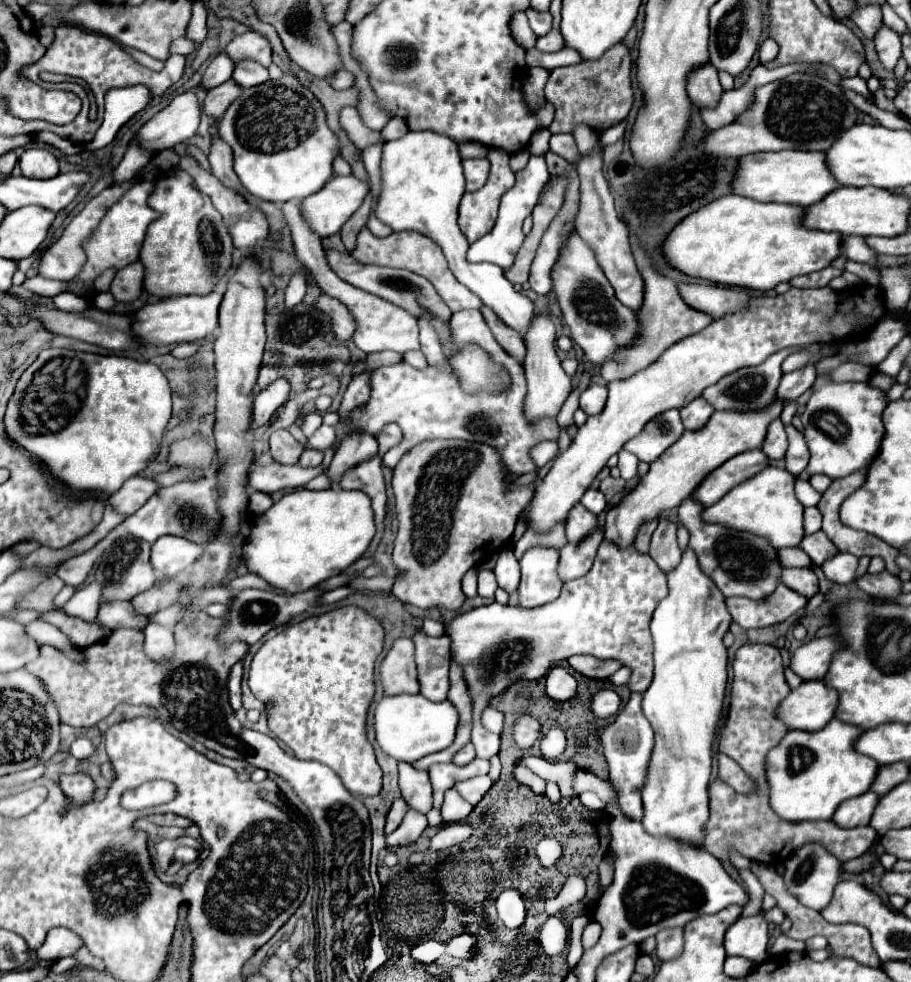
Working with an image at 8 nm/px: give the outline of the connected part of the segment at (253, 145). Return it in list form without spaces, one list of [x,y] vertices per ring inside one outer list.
[[[291,75],[277,81],[243,89],[239,97],[227,107],[219,123],[221,139],[233,149],[233,169],[249,193],[259,199],[285,203],[291,199],[305,199],[317,193],[333,175],[333,159],[339,155],[337,135],[325,123],[325,111],[315,95]]]

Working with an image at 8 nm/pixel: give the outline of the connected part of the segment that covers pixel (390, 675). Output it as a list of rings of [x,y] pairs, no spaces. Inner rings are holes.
[[[409,637],[395,639],[387,657],[379,667],[379,677],[385,695],[419,693],[417,673],[415,673],[415,645]]]

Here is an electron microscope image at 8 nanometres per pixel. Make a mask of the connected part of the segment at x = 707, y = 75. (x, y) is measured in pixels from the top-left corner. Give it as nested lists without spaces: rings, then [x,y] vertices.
[[[703,65],[695,69],[687,83],[687,93],[697,109],[715,107],[723,95],[723,87],[717,79],[717,69],[713,65]]]

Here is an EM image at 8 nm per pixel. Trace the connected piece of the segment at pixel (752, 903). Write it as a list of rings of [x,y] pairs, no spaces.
[[[741,871],[741,879],[743,879],[743,883],[747,887],[747,895],[749,895],[749,903],[747,903],[747,907],[743,907],[743,915],[755,915],[763,901],[765,889],[751,871]]]

